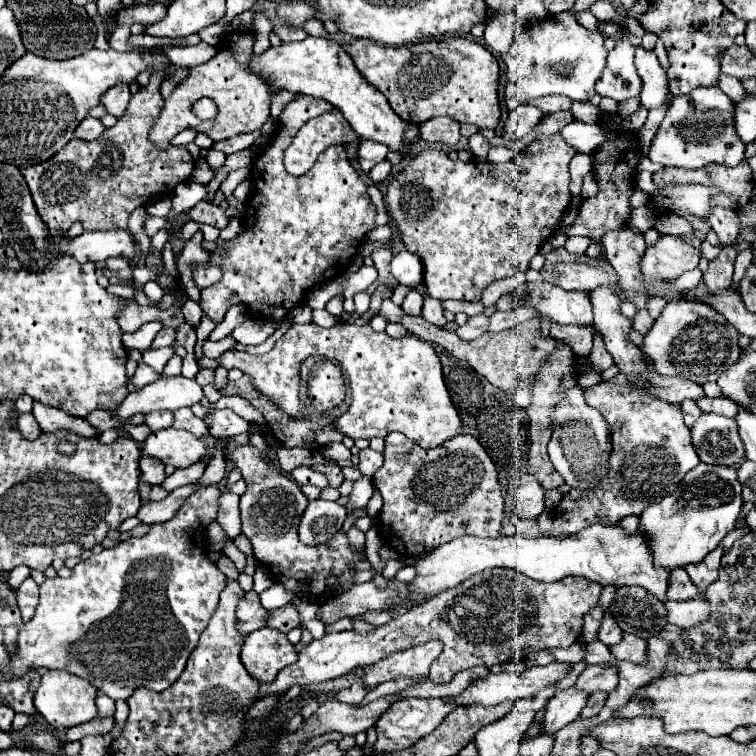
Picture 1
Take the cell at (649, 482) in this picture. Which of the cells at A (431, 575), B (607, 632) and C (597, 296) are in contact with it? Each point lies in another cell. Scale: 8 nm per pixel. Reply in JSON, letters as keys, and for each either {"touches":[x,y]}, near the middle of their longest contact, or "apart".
{"A":{"touches":[583,528]},"B":"apart","C":{"touches":[626,376]}}

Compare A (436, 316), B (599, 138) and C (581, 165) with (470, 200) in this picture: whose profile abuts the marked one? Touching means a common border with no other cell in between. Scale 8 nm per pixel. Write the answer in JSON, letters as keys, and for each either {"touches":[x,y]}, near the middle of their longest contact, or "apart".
{"A":{"touches":[436,297]},"B":{"touches":[569,143]},"C":{"touches":[569,174]}}

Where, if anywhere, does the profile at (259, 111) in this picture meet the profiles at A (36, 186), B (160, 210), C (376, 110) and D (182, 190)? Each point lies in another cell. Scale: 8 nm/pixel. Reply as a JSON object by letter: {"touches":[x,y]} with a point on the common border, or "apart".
{"A":{"touches":[149,130]},"B":"apart","C":{"touches":[258,73]},"D":"apart"}

